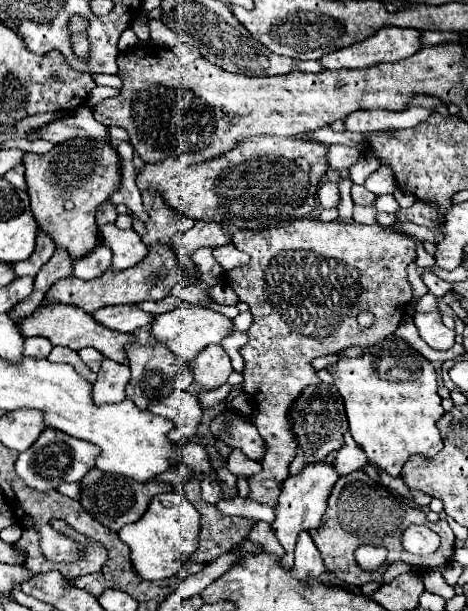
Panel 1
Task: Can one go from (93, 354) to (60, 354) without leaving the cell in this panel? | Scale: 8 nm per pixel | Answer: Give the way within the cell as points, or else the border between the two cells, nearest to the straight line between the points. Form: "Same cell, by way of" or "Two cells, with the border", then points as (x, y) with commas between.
Two cells, with the border (78, 352), (79, 357), (83, 360), (83, 363), (85, 363), (85, 365), (89, 369), (91, 369), (91, 371), (94, 371), (97, 374)

